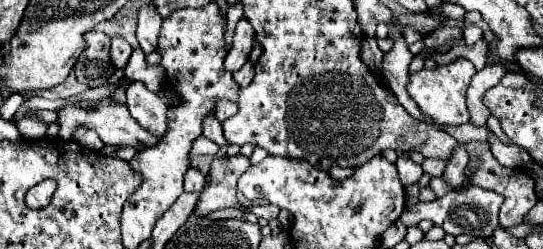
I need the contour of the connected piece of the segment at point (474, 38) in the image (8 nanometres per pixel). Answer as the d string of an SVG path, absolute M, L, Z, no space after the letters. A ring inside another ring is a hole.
M472 24L464 26L464 40L466 40L466 44L472 46L472 44L476 44L482 38L484 38L484 32L478 26L472 26Z

